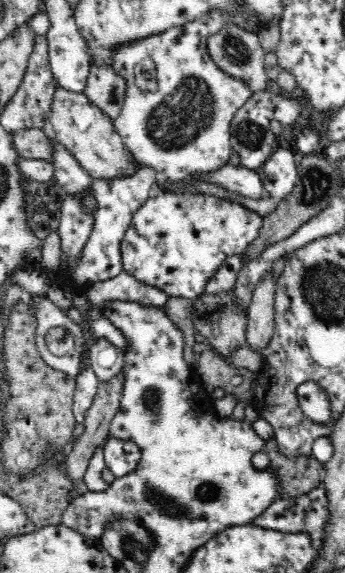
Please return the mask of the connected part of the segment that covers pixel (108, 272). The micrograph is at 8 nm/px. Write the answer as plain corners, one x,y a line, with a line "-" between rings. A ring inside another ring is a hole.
141,165
138,172
128,178
113,179
113,181
106,181
105,179
92,181
91,188
95,192
98,208
94,213
94,226
91,235
75,263
72,263
68,259
68,255
65,255
64,251
62,251
59,257
61,265
55,270
55,276
51,278
51,275
45,275
50,280
50,285
59,285
67,290
79,286
88,288
97,281
113,279
124,270
120,250
121,242
127,233
127,228
133,219
135,211
151,198
154,194
153,187
155,183
162,177
155,170

